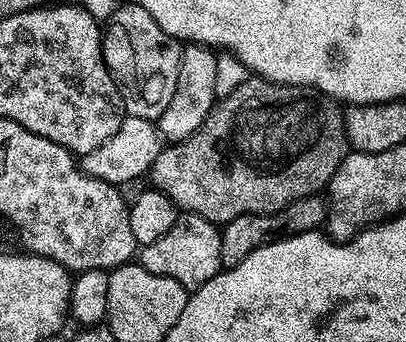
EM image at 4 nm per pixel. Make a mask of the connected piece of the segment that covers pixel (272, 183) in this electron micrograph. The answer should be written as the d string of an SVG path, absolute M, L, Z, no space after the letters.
M249 78L246 82L242 82L242 86L238 86L238 90L234 90L234 94L217 99L216 105L202 122L202 126L198 126L198 130L194 130L194 134L190 134L190 138L177 140L161 147L158 158L154 158L150 169L150 177L152 176L150 184L162 194L166 194L166 198L173 200L181 213L193 212L209 220L211 224L223 226L242 214L277 212L286 205L293 204L296 200L327 189L334 170L338 170L338 166L344 161L344 157L348 155L349 151L344 129L344 113L341 105L331 96L327 96L325 92L319 92L316 88L307 88L301 84L276 84L273 80Z

